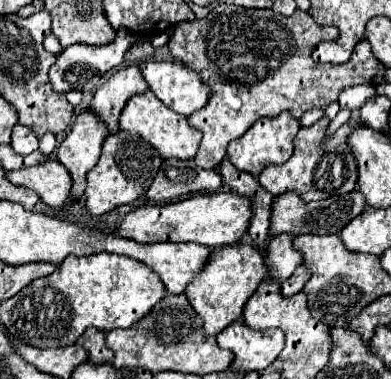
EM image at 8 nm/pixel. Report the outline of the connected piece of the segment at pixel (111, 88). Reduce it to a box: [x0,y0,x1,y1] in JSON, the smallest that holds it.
[91,66,149,132]

